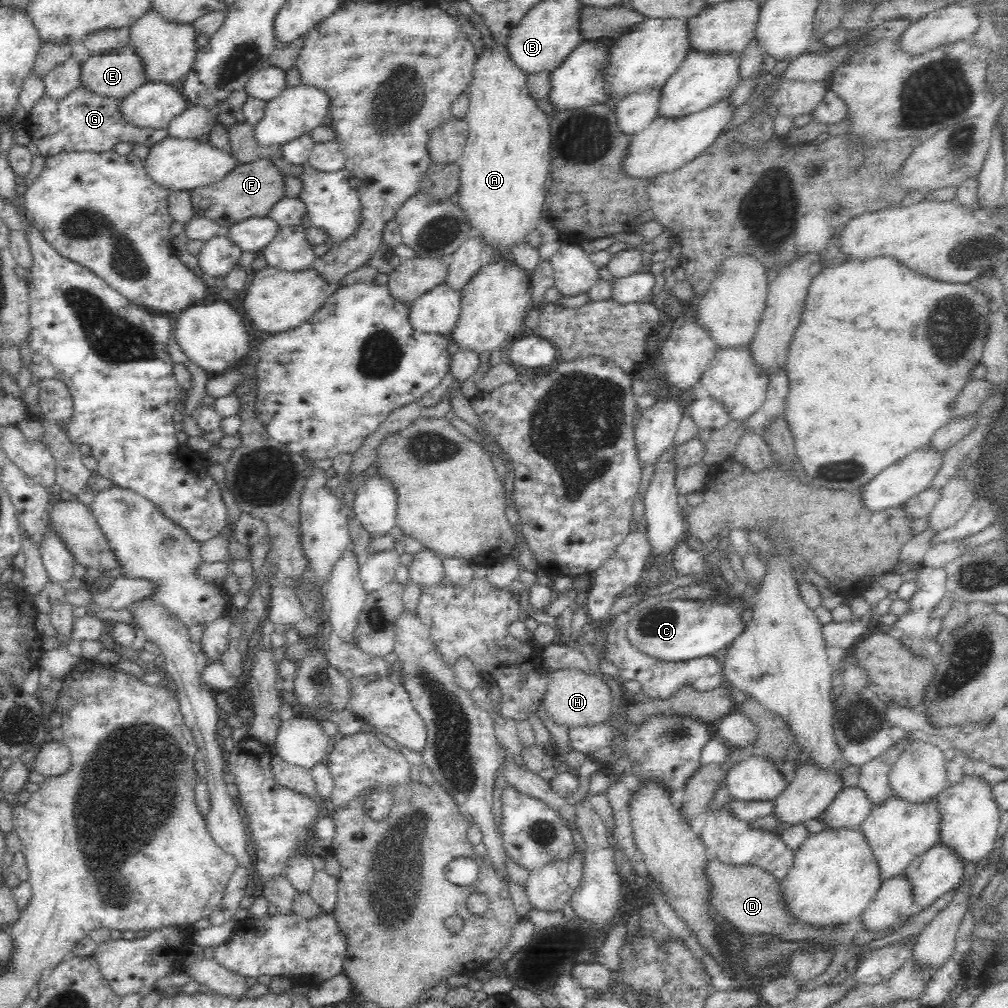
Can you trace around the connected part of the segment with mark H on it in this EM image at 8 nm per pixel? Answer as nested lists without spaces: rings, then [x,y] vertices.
[[[561,669],[551,672],[545,692],[547,715],[557,725],[567,726],[568,729],[604,723],[610,717],[613,707],[610,689],[602,677],[600,673],[591,675],[574,669]]]

